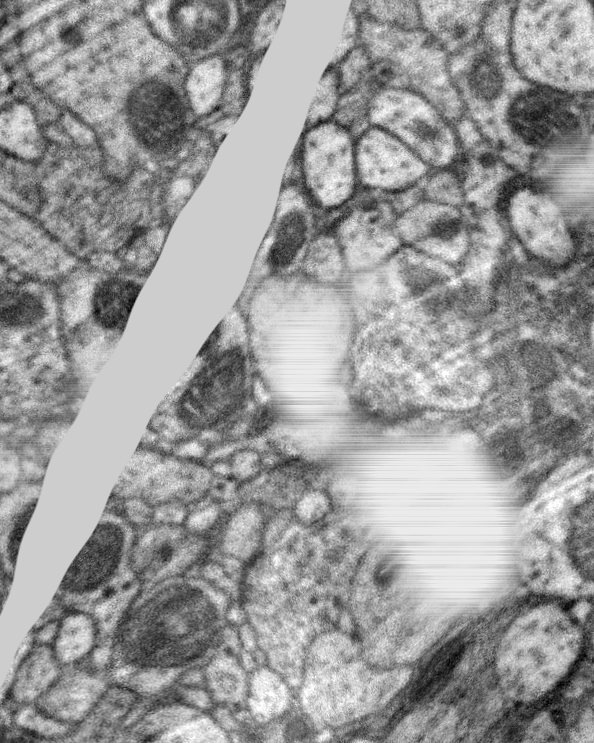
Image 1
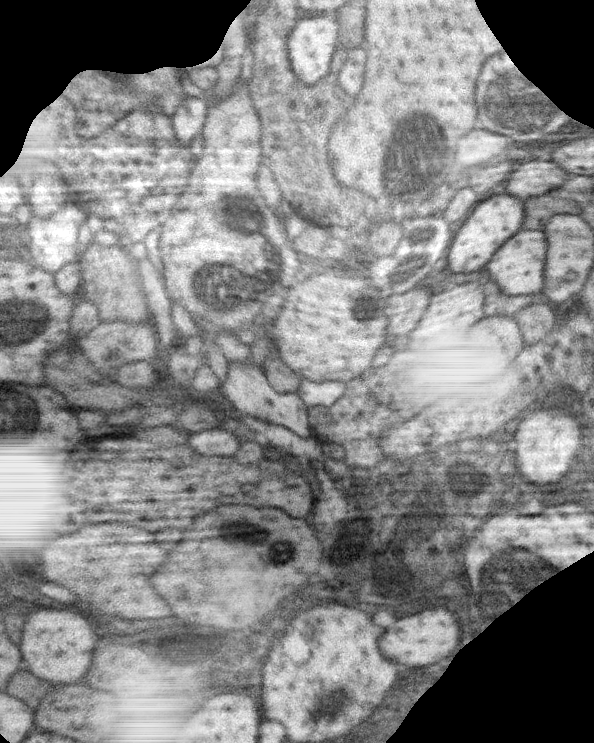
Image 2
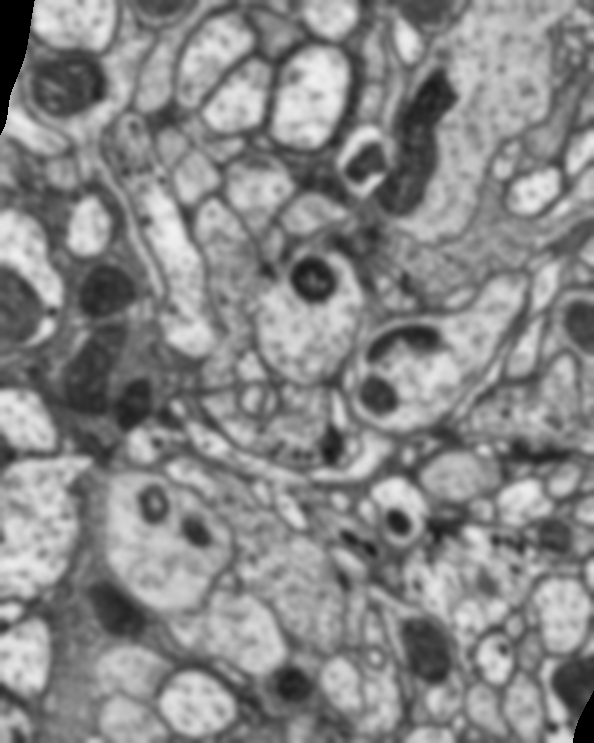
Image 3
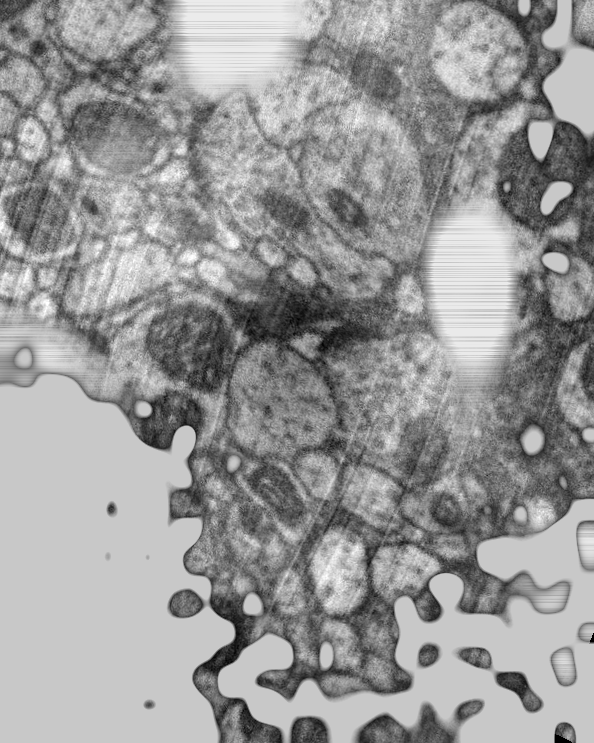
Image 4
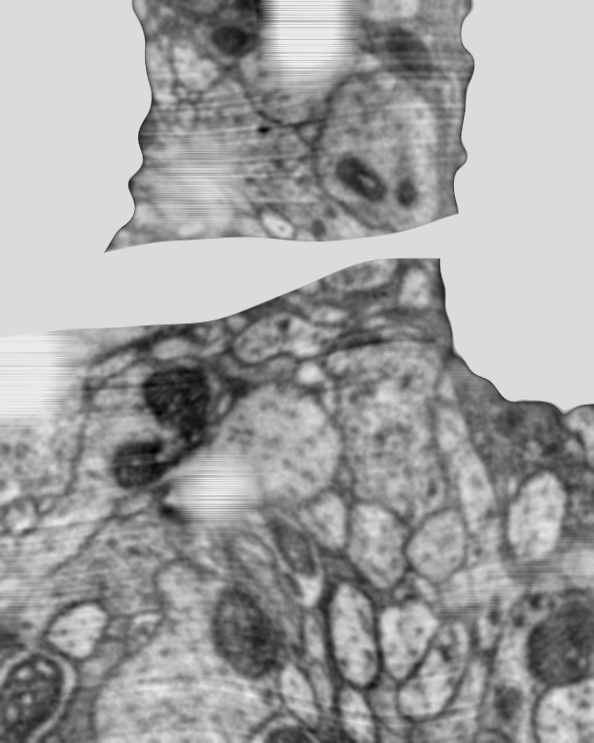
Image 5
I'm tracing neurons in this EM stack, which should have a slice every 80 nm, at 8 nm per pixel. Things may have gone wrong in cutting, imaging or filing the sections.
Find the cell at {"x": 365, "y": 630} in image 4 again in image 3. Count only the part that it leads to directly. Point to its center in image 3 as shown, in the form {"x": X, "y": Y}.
{"x": 282, "y": 36}

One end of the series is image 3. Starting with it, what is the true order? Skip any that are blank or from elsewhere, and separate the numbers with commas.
3, 2, 5, 1, 4

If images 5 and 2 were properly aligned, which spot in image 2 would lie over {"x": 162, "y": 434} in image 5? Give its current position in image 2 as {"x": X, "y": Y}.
{"x": 237, "y": 254}

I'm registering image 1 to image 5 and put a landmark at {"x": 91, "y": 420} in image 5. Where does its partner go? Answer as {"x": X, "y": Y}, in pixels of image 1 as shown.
{"x": 75, "y": 357}

